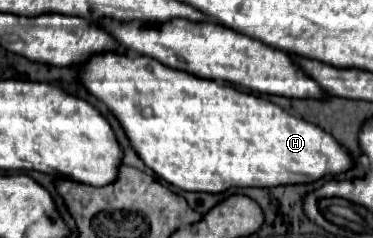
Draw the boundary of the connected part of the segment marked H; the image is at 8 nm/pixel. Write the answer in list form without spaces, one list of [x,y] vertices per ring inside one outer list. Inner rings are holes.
[[[100,54],[82,66],[80,80],[114,112],[146,166],[180,190],[220,194],[228,188],[310,184],[328,174],[342,174],[354,164],[350,152],[334,136],[298,116],[288,114],[270,100],[252,92],[236,90],[230,84],[202,80],[188,72],[172,70],[148,56]]]

